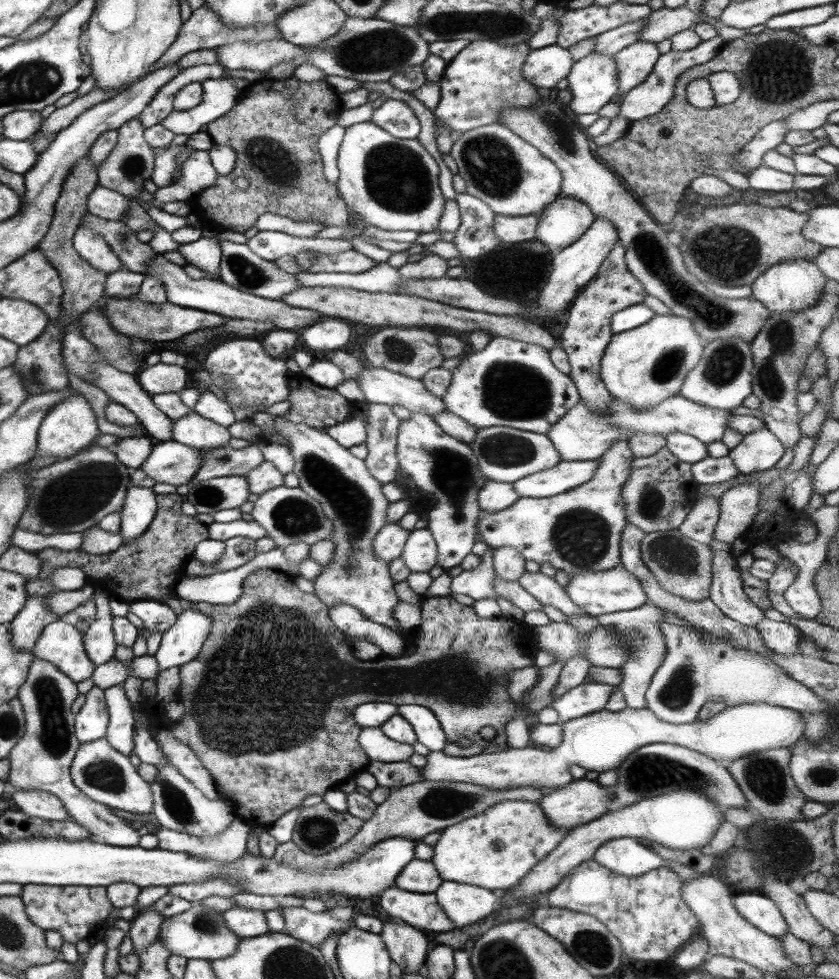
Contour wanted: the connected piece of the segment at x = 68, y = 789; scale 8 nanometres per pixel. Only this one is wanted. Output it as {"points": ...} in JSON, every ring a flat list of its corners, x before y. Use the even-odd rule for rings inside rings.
{"points":[[34,656,26,683,20,688,17,697,22,702,23,712,26,714,26,735,16,743,16,747,11,751,9,756,11,766,6,784,9,791,36,789,37,791,48,791,57,796,68,810,70,819,83,827,94,838,94,842,122,848,138,846,141,837,131,826,131,822,112,813,110,807,90,799,73,783,70,770,80,744,75,736,75,715,71,708,78,696,77,684,69,676,60,672,60,669,52,662,46,662]]}

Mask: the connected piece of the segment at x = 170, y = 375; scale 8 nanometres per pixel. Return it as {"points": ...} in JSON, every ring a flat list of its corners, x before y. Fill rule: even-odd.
{"points":[[161,361,152,366,144,365,137,375,140,386,148,394,180,393,190,386,190,376,186,367,165,364]]}

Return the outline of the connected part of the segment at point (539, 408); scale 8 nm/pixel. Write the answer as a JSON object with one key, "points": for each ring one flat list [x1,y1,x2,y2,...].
{"points":[[492,336,489,344,484,348,479,348,472,353,465,354,462,361,455,367,452,371,452,382,450,382,447,392,442,397,444,400,445,408,459,416,462,420,468,422,476,428,488,428,495,426,503,426,510,428,517,428,518,430,525,430,528,432,535,432,538,434,547,434,547,432,552,428,553,424,556,424,557,420,560,420,580,400,578,389,572,381,571,377,559,371,555,365,551,362,550,351,546,350,536,344,529,344,528,342,521,342,520,340,509,340,504,336]]}

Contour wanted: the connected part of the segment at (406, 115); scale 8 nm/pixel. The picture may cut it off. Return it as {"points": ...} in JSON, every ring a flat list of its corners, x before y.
{"points":[[386,99,370,121,401,139,416,139,422,127,413,108,404,100]]}

